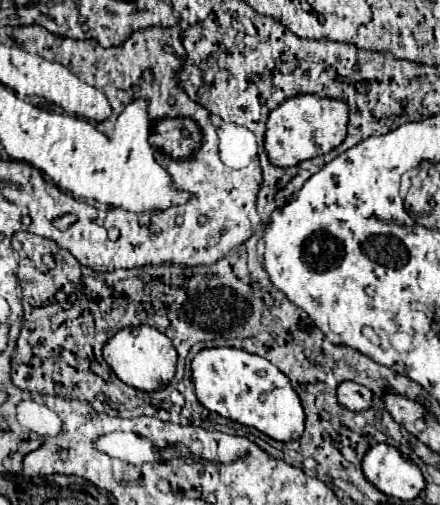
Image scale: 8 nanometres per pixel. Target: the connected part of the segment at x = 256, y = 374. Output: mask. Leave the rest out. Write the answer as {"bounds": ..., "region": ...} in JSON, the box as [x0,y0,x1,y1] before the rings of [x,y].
{"bounds":[192,349,304,441],"region":[[[202,349],[192,361],[192,381],[198,401],[236,423],[256,427],[276,441],[294,441],[304,433],[304,409],[290,379],[268,359],[250,355],[244,349]]]}

